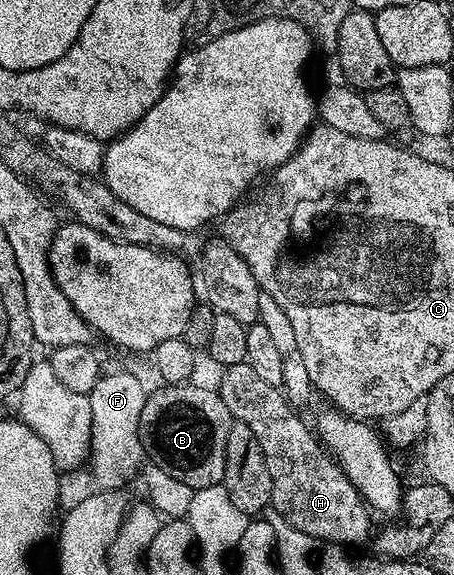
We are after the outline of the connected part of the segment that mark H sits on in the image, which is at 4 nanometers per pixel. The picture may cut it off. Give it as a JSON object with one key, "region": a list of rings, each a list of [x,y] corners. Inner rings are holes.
{"region":[[[247,363],[243,365],[227,366],[227,368],[225,368],[221,373],[224,374],[222,374],[220,377],[218,392],[220,398],[222,399],[222,403],[226,403],[226,407],[230,412],[232,412],[232,416],[235,418],[235,420],[246,423],[246,427],[250,427],[250,431],[254,431],[254,436],[257,437],[258,443],[262,447],[262,455],[266,455],[266,471],[270,471],[270,483],[272,484],[271,508],[277,509],[277,511],[279,511],[285,523],[292,525],[298,531],[306,531],[306,535],[310,535],[317,542],[335,543],[345,547],[357,547],[356,545],[362,544],[363,541],[367,539],[368,532],[370,532],[369,537],[373,532],[372,521],[370,518],[368,518],[368,513],[370,514],[369,506],[365,505],[363,497],[360,496],[360,492],[358,492],[358,490],[352,486],[348,476],[343,473],[339,465],[336,464],[335,460],[333,460],[333,458],[326,452],[325,446],[318,440],[317,434],[313,432],[313,430],[312,433],[310,430],[308,430],[307,423],[304,422],[298,414],[296,414],[299,412],[297,412],[293,406],[288,404],[288,401],[284,398],[284,394],[280,386],[271,385],[270,383],[264,382],[262,378],[260,378],[254,371],[254,367],[250,367]]]}

